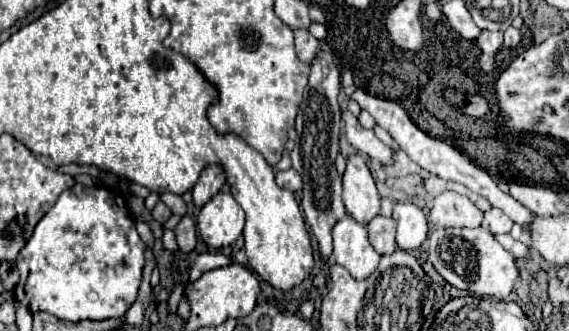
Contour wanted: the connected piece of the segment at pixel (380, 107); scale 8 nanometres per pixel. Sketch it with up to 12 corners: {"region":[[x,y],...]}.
{"region":[[352,100],[418,166],[468,186],[524,230],[534,216],[452,144],[432,138],[400,102]]}

